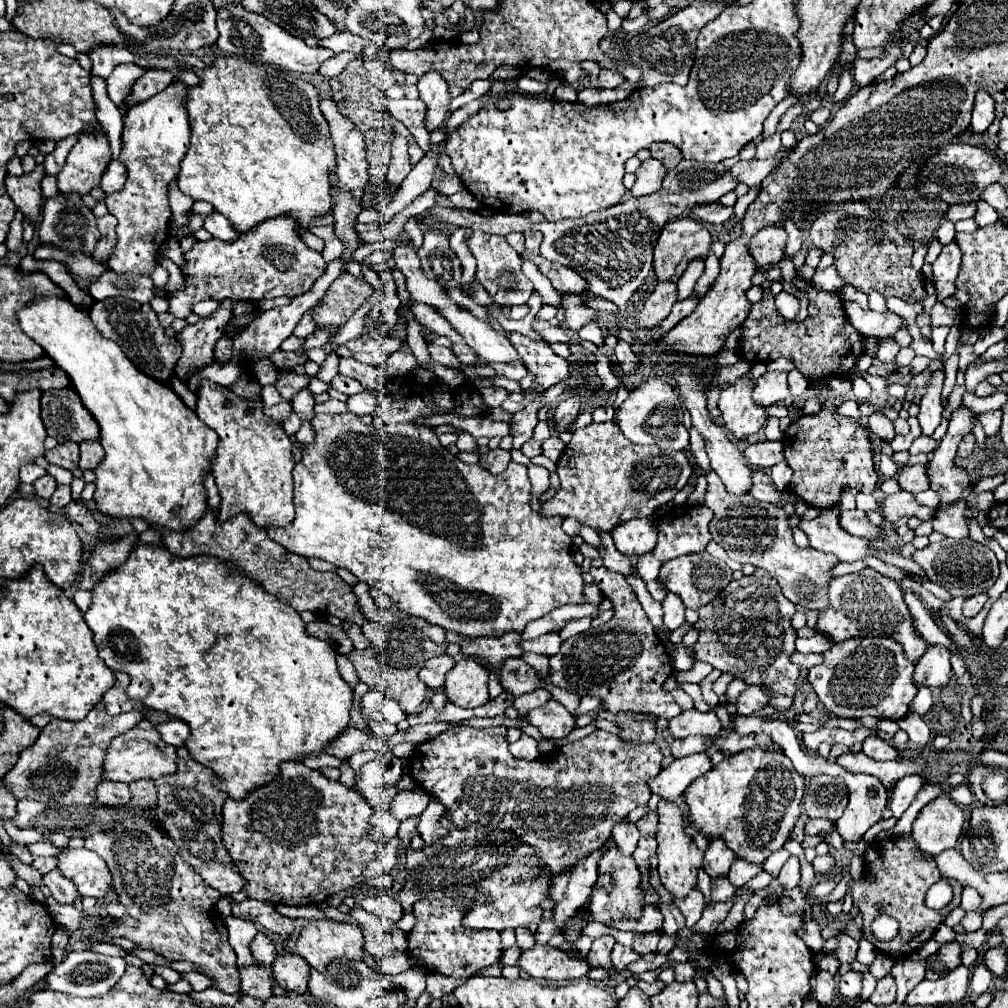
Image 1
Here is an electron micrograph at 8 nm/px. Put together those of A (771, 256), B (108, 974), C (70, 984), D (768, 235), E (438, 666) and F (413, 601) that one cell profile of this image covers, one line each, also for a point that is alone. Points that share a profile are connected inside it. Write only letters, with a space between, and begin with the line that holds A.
A D
B C
E
F

